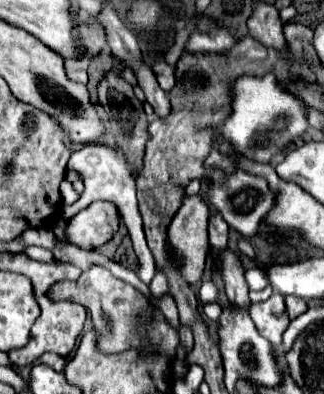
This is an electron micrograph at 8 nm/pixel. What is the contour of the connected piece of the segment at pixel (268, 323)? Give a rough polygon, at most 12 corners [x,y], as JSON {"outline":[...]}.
{"outline":[[283,295],[253,303],[249,313],[271,345],[289,327]]}

